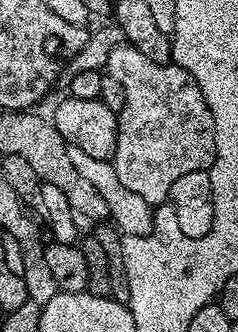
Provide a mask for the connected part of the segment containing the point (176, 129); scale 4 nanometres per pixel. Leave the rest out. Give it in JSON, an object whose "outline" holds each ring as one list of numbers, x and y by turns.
{"outline":[[123,43,108,55,105,72,120,83,120,87,124,87,124,107,117,113,116,151,112,158,116,179,120,179,128,191,140,195,140,199,147,201,150,206,158,207,161,201,167,200,172,183,176,183,180,175,188,175,188,171,209,170,214,162,216,139,212,111,208,111,204,95,188,71,173,63,152,63,131,45]]}

